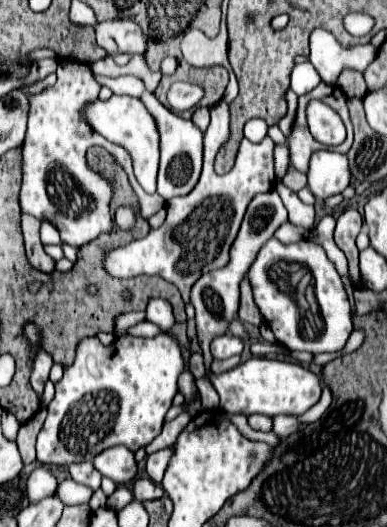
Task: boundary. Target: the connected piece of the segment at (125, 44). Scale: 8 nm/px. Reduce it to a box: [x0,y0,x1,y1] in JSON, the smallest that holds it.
[96,19,146,55]

